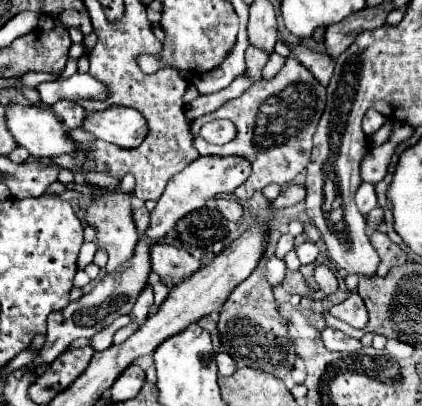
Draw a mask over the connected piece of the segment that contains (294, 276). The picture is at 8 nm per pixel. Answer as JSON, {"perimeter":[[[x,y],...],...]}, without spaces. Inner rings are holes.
{"perimeter":[[[287,270],[287,276],[285,276],[285,280],[283,280],[283,288],[289,292],[289,294],[301,294],[301,296],[305,296],[305,294],[309,294],[309,296],[313,296],[315,300],[319,300],[321,296],[317,294],[317,292],[313,292],[311,288],[307,288],[307,284],[305,284],[305,280],[303,280],[303,276],[299,270]]]}

